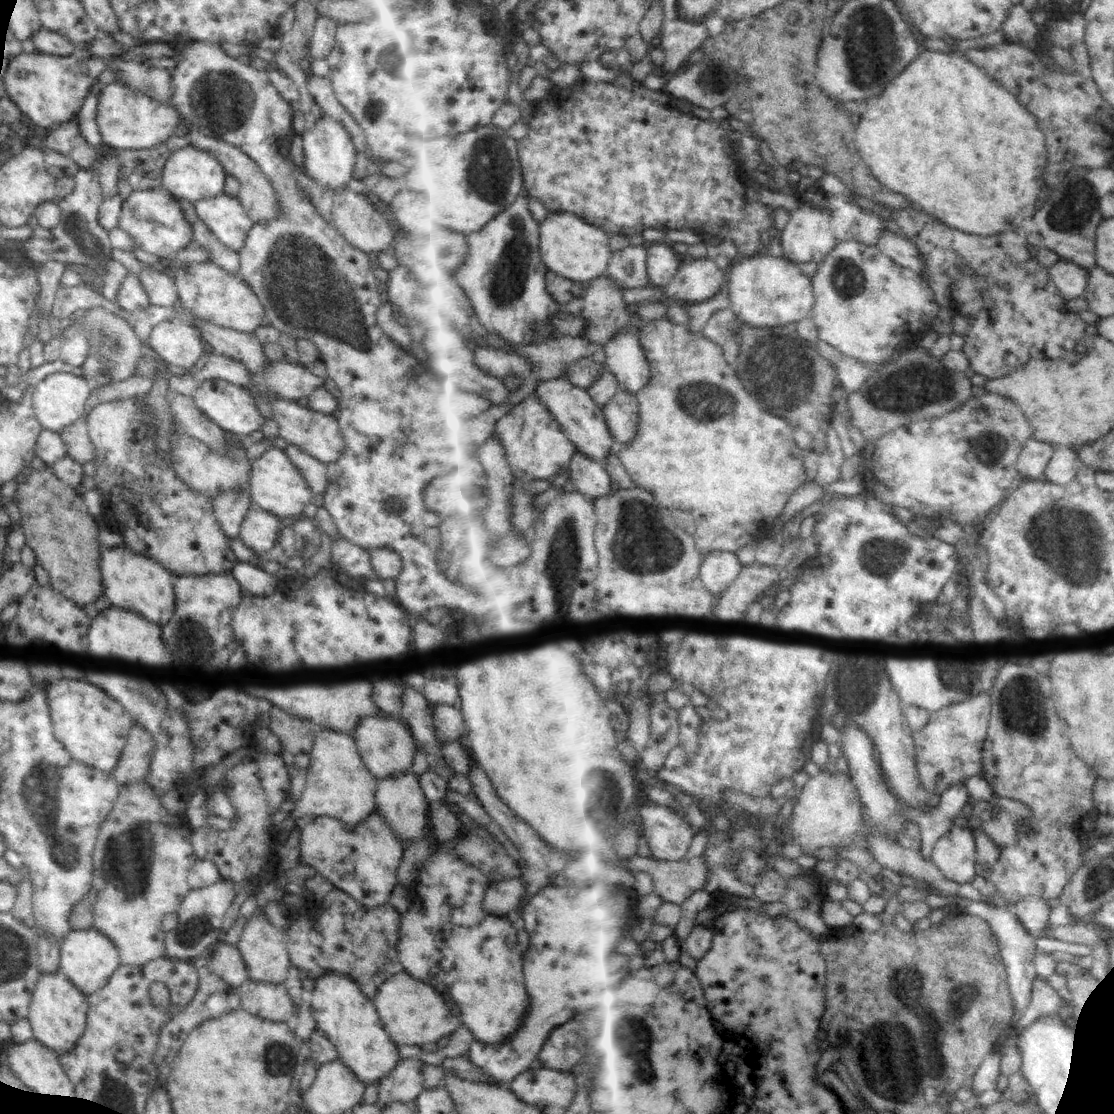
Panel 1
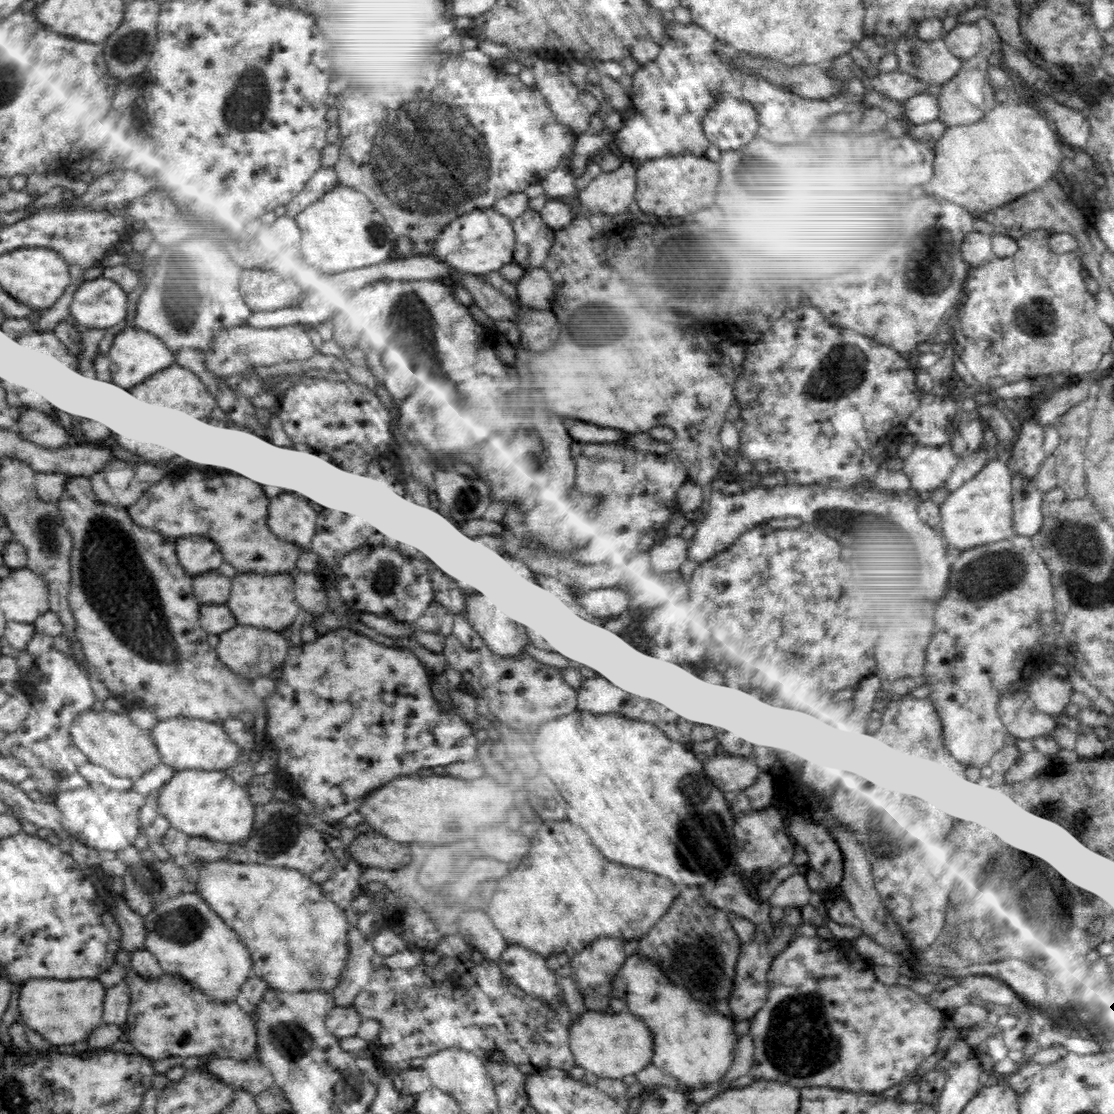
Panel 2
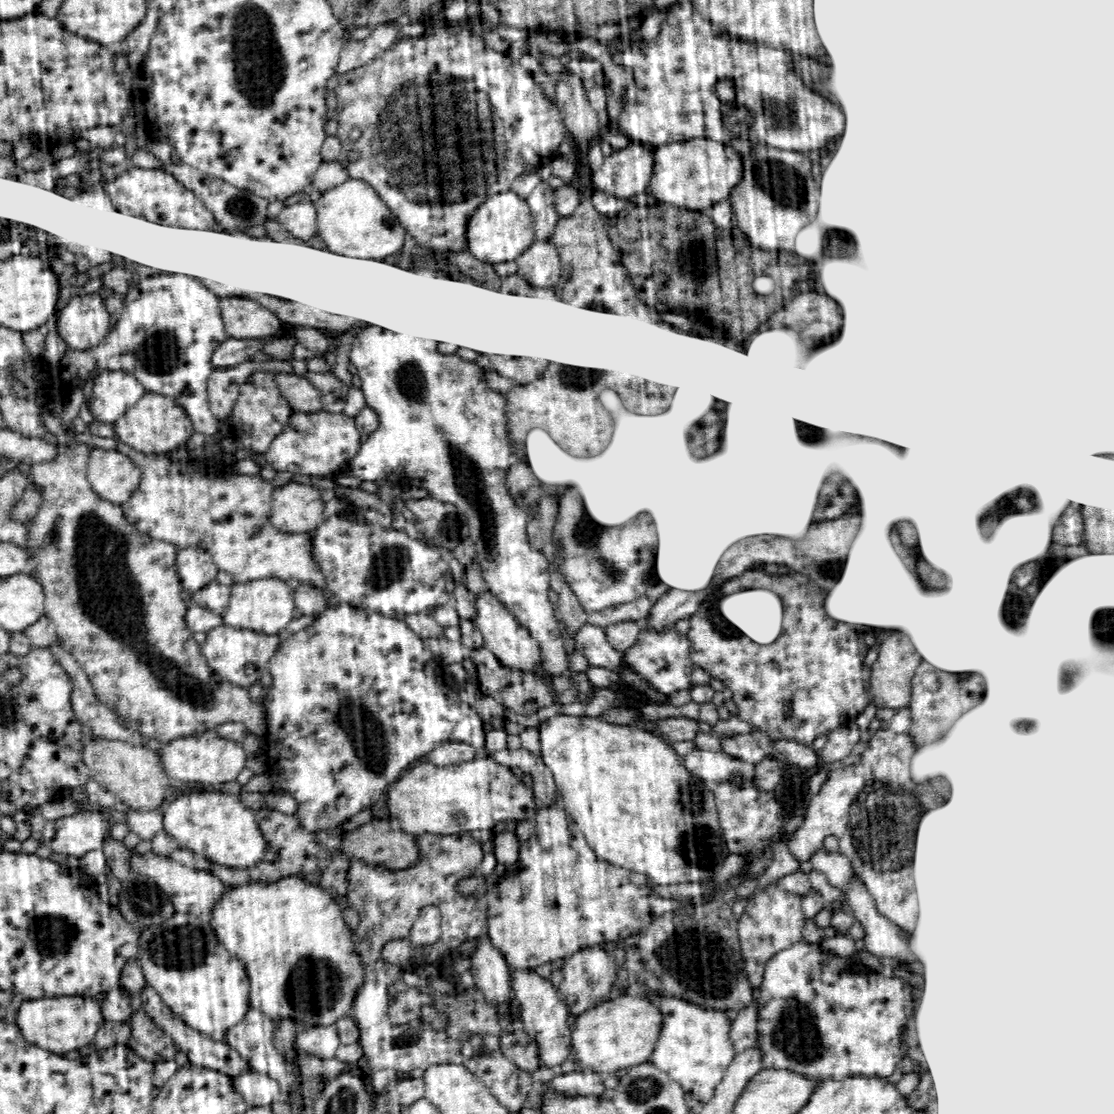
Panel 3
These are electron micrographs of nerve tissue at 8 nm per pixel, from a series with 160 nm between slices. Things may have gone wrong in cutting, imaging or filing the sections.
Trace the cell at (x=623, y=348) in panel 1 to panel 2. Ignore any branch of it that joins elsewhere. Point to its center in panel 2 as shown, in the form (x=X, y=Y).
(x=535, y=290)

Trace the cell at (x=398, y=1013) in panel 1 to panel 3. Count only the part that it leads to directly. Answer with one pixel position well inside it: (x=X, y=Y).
(x=623, y=1033)

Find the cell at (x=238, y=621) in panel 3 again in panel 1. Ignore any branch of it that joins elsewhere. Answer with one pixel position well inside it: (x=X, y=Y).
(x=276, y=486)

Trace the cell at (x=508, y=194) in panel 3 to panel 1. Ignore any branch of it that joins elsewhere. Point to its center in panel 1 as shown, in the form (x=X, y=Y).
(x=569, y=246)

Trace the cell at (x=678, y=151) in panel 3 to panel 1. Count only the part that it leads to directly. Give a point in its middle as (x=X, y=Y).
(x=765, y=292)

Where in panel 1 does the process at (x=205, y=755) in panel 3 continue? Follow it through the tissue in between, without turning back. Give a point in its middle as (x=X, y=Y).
(x=130, y=581)

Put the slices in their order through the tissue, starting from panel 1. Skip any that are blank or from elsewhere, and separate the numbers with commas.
1, 2, 3

